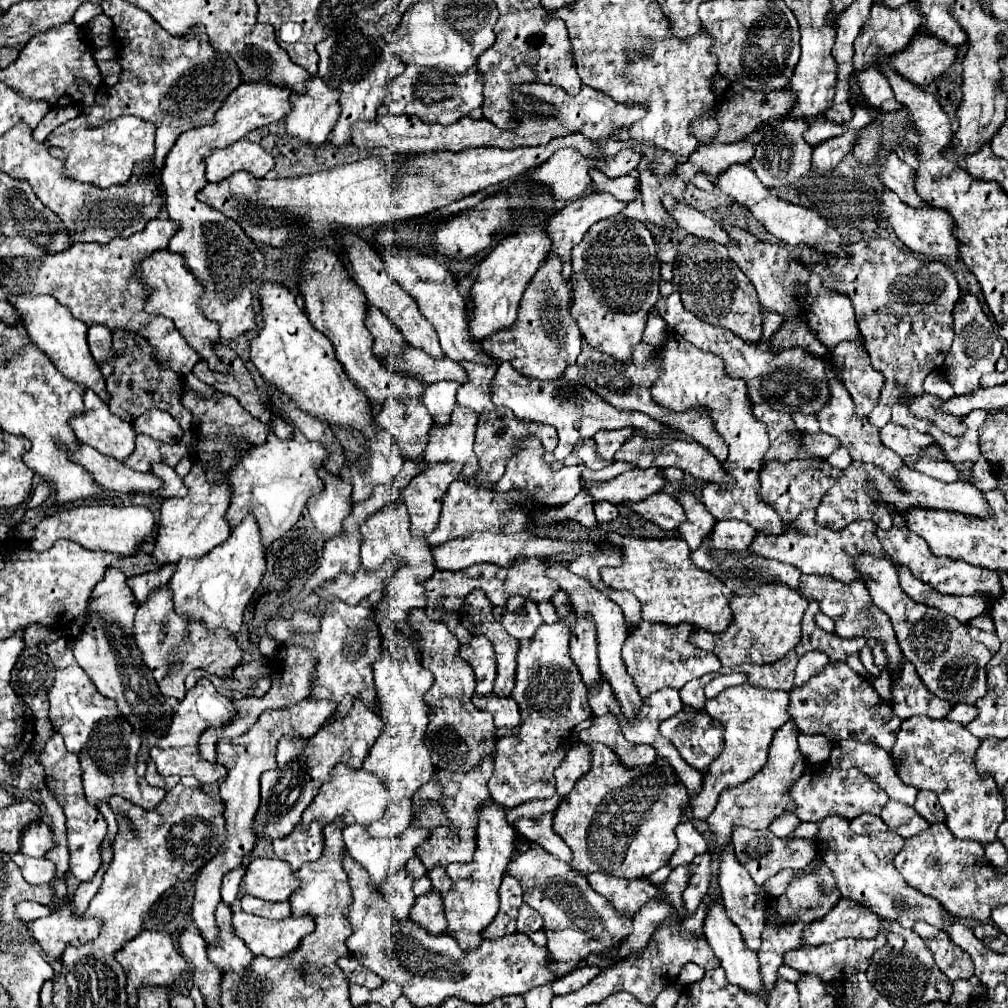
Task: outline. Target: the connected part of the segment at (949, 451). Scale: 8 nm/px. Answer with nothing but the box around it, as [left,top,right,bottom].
[929,410,987,484]

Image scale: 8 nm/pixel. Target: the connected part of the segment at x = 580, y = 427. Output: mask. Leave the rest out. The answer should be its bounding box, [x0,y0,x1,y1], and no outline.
[493,362,675,460]

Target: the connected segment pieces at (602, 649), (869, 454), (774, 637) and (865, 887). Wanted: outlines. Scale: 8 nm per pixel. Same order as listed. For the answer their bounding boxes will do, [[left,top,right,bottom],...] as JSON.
[[547,562,643,720],[817,364,905,484],[689,584,807,666],[815,816,979,928]]

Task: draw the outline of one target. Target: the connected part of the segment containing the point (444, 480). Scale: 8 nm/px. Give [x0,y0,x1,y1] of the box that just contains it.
[399,464,461,536]

